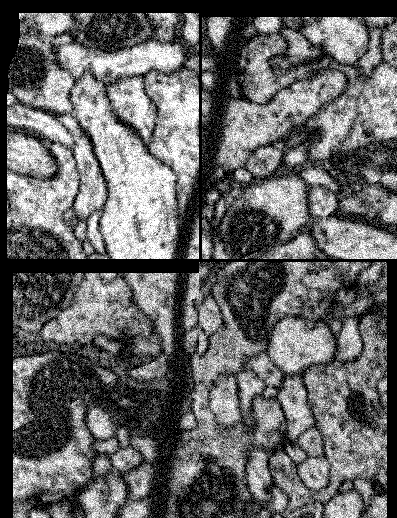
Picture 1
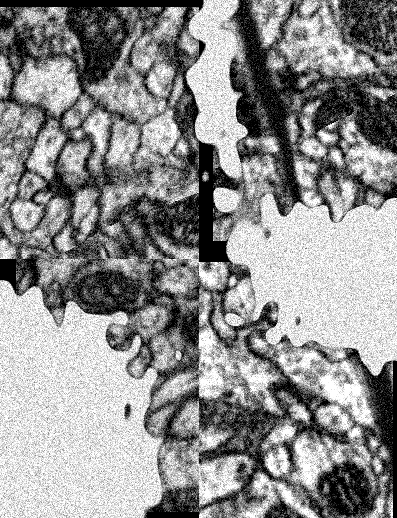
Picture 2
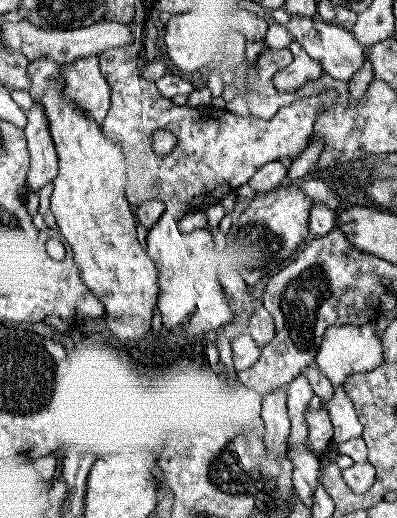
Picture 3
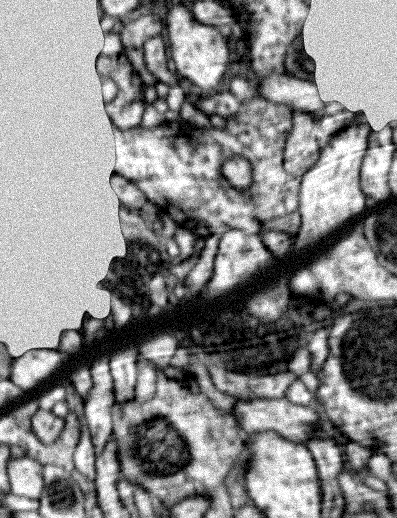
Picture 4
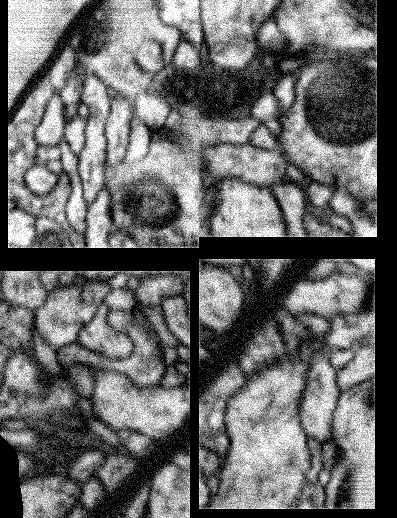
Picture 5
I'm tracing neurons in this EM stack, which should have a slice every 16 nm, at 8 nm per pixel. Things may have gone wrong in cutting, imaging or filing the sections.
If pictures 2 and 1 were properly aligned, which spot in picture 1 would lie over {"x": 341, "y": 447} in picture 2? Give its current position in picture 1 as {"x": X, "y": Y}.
{"x": 255, "y": 189}

